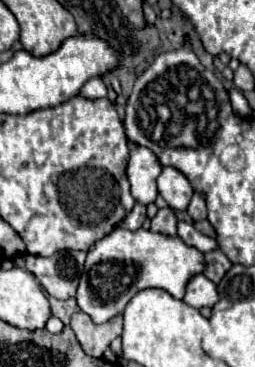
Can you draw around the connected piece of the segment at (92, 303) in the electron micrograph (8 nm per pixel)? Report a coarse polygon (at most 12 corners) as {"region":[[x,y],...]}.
{"region":[[116,227],[88,249],[76,305],[100,325],[138,291],[182,299],[202,253]]}

